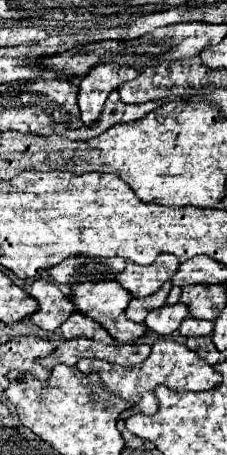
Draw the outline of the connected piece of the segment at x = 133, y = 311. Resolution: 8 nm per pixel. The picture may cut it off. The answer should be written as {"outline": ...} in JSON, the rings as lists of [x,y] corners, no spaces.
{"outline":[[[171,282],[169,284],[163,284],[163,288],[147,298],[131,298],[125,314],[129,320],[137,322],[137,324],[143,324],[145,322],[145,316],[155,310],[155,308],[161,308],[169,296],[169,290],[171,290]]]}

